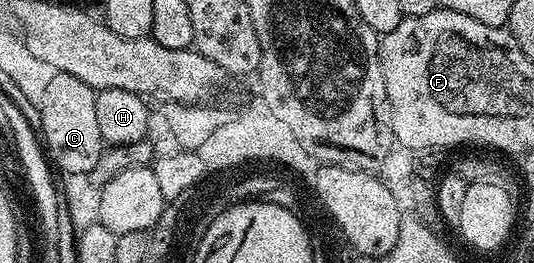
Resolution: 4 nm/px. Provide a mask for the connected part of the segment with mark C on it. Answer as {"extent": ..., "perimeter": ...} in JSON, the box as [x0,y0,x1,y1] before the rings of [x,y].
{"extent":[38,72,106,177],"perimeter":[[[65,72],[55,73],[42,93],[38,105],[38,132],[48,160],[68,176],[87,177],[94,166],[98,166],[98,158],[102,158],[104,153],[106,145],[102,130],[98,130],[98,117],[94,107],[96,94],[96,89],[86,86],[82,78],[74,78],[74,74]]]}

